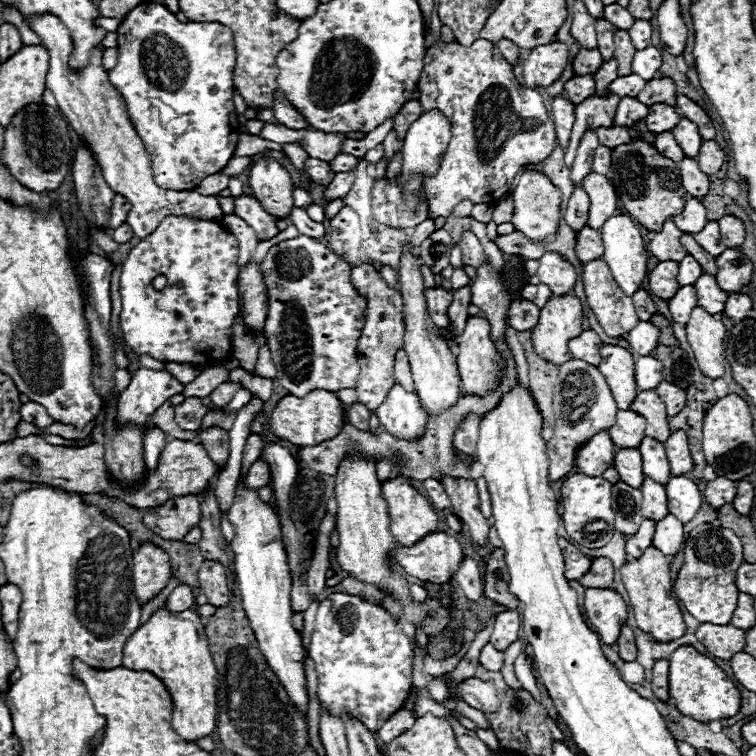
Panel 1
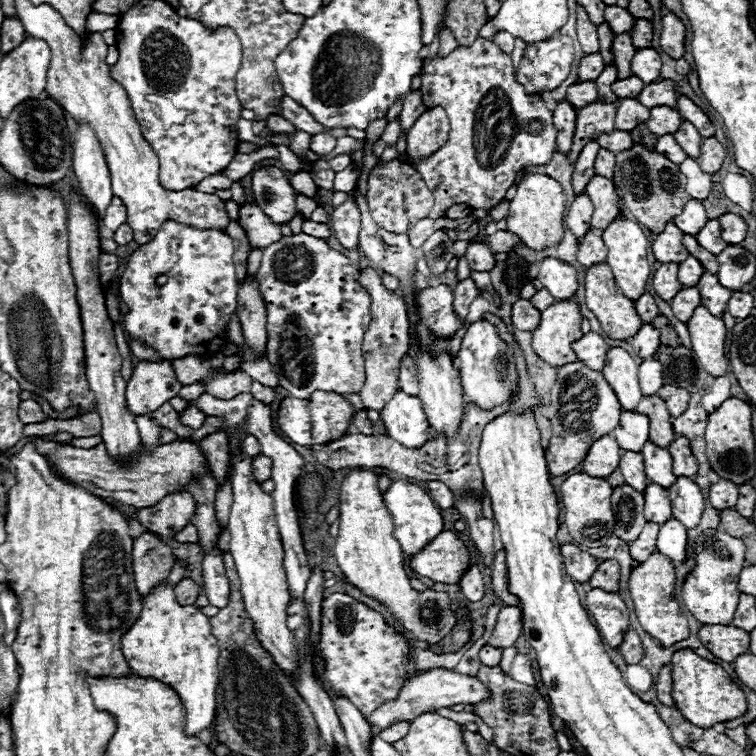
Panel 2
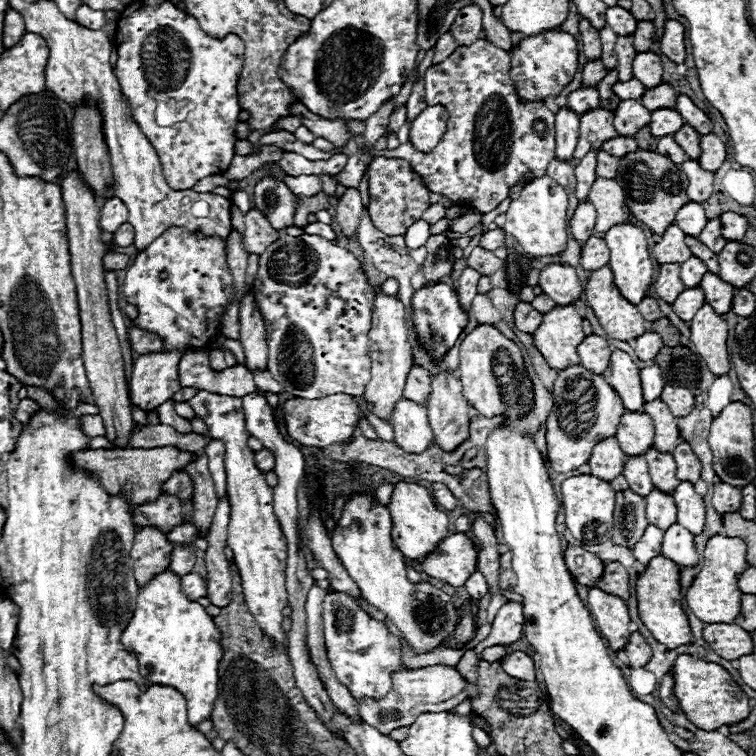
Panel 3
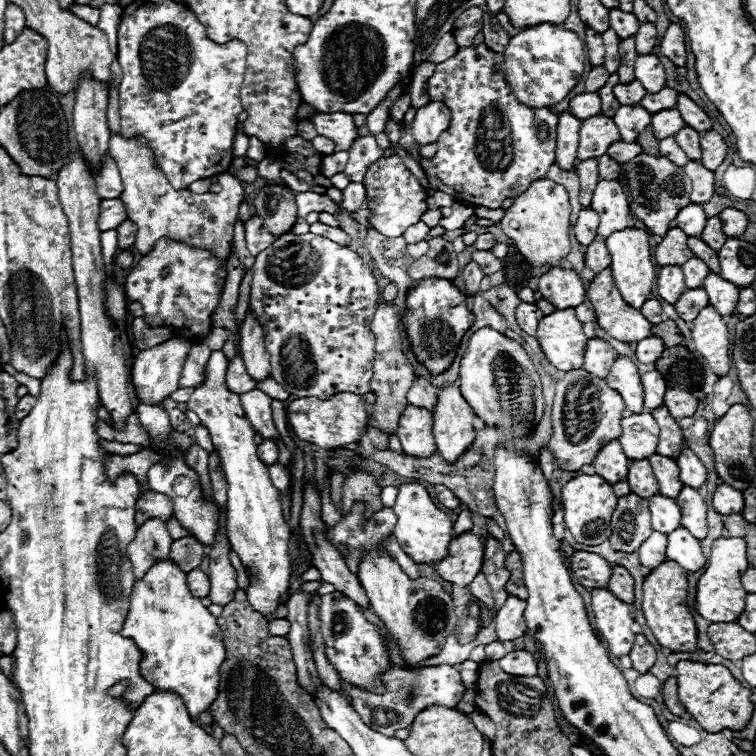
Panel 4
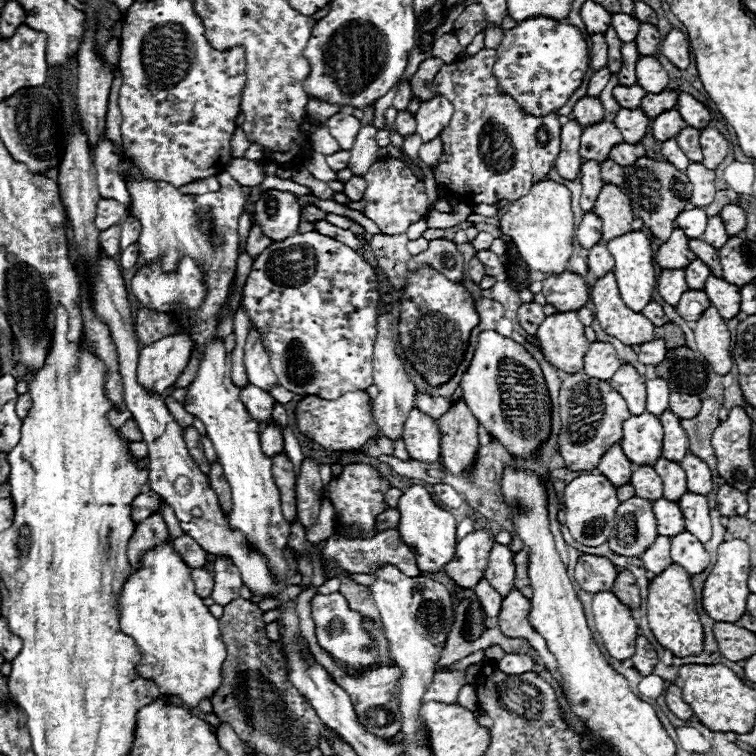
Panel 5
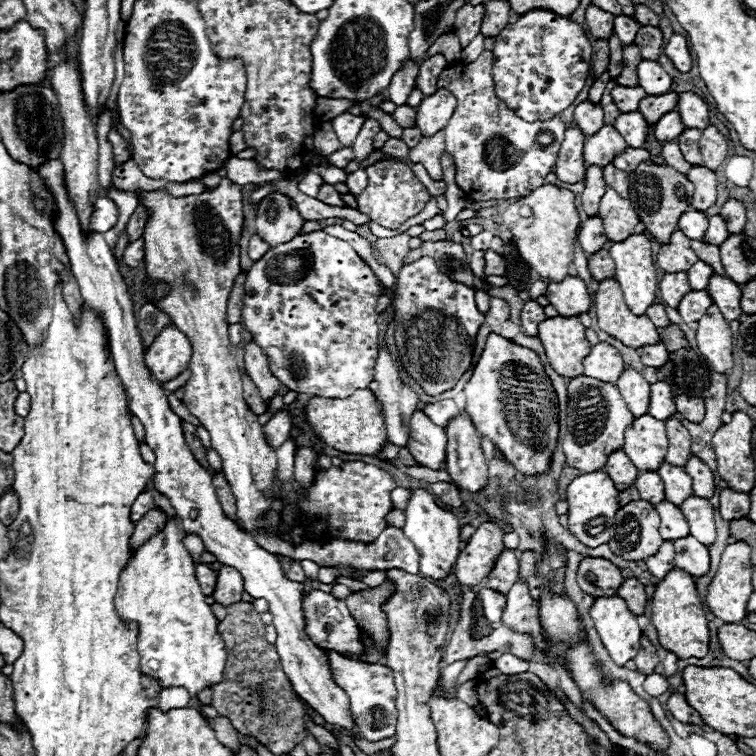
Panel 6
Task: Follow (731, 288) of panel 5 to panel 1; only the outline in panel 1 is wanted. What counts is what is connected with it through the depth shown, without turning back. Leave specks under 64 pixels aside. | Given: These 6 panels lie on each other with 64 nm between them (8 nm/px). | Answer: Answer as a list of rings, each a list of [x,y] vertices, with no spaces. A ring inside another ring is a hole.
[[[706,272],[696,280],[696,284],[692,284],[696,288],[696,296],[698,296],[698,306],[704,308],[706,312],[712,314],[720,314],[724,312],[726,300],[728,300],[728,292],[724,292],[718,284],[714,276],[708,276]]]

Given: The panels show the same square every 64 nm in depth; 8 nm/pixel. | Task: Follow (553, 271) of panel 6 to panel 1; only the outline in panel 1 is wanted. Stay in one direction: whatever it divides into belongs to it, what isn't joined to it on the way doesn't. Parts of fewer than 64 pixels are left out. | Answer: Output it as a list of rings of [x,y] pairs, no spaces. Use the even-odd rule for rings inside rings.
[[[526,170],[520,174],[518,184],[512,192],[514,198],[514,214],[512,214],[512,224],[518,232],[524,232],[528,238],[534,242],[554,238],[558,230],[558,218],[560,218],[560,190],[550,182],[548,176],[536,170]]]

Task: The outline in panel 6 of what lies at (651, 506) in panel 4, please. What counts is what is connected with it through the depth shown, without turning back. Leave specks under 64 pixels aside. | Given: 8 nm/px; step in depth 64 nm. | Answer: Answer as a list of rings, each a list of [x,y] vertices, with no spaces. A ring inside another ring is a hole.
[[[662,500],[660,504],[656,504],[656,512],[660,512],[660,536],[664,540],[676,540],[690,534],[688,522],[676,504]]]

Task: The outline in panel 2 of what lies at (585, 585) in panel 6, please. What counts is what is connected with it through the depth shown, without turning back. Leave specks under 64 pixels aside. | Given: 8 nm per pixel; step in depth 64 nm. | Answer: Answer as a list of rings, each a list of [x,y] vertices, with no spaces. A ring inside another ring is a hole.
[[[564,544],[562,552],[564,552],[566,572],[568,576],[572,576],[572,580],[586,582],[594,574],[596,564],[598,564],[594,556],[590,556],[588,552],[582,552],[578,546],[572,546],[572,544]]]

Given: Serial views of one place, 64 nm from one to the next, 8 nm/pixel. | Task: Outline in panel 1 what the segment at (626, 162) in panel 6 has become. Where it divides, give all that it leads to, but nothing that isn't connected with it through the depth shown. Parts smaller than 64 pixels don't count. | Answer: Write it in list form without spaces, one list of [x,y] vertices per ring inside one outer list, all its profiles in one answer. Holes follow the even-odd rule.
[[[620,126],[596,128],[596,134],[598,134],[600,144],[604,144],[604,146],[608,146],[608,148],[614,148],[614,146],[620,146],[620,144],[628,144],[628,142],[630,142],[628,128],[620,128]]]

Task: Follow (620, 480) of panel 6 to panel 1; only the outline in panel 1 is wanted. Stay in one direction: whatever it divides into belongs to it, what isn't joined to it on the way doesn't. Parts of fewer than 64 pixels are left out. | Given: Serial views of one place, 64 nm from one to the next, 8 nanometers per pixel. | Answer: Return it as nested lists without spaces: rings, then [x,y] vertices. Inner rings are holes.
[[[598,432],[576,450],[576,466],[588,476],[602,476],[614,462],[614,442],[606,432]]]

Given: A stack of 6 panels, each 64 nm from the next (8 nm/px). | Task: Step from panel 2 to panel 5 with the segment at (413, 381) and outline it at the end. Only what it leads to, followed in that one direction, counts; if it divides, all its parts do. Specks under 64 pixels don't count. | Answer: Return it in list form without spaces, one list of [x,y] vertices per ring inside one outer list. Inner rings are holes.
[[[416,392],[414,404],[416,404],[418,410],[426,412],[434,420],[438,420],[448,410],[448,406],[450,406],[446,398],[442,398],[442,396],[430,396],[428,392]]]

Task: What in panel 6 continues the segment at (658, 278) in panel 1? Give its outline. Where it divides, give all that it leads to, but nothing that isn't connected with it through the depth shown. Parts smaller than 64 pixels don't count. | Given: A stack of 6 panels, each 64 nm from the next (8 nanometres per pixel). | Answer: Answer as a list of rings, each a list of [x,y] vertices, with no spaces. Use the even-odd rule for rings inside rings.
[[[666,272],[664,278],[658,284],[658,290],[660,290],[662,300],[668,306],[678,308],[682,296],[690,292],[690,284],[688,284],[688,278],[686,278],[686,272]]]

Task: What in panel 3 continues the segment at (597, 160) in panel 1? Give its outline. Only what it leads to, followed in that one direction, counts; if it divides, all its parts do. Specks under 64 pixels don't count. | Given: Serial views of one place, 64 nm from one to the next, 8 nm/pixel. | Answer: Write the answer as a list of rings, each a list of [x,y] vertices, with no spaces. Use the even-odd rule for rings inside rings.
[[[600,150],[598,152],[598,162],[596,162],[596,176],[612,176],[616,178],[618,172],[618,158]]]

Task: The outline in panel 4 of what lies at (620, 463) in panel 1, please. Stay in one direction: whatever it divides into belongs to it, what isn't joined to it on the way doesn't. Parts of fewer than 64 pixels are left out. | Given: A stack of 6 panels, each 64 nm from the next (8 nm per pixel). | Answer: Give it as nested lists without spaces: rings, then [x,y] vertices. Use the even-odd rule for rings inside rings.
[[[630,460],[626,480],[630,484],[630,490],[638,496],[650,498],[650,496],[658,494],[658,482],[654,478],[654,472],[652,472],[652,466],[648,460]]]

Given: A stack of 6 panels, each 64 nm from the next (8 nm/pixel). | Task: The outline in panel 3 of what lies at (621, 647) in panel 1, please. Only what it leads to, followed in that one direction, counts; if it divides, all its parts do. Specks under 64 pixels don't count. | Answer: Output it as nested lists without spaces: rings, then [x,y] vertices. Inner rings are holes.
[[[632,632],[632,634],[630,634],[630,640],[628,640],[628,644],[624,646],[624,652],[626,652],[628,664],[630,664],[632,668],[642,668],[642,666],[650,660],[650,656],[652,656],[650,646],[646,644],[646,640],[644,640],[638,632]]]

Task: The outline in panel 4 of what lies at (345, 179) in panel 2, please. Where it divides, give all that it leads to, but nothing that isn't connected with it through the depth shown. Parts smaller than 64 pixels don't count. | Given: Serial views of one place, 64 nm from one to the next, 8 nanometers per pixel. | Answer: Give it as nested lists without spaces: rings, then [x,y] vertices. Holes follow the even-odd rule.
[[[366,134],[364,138],[358,138],[354,142],[354,150],[350,150],[344,174],[350,178],[350,182],[362,182],[368,166],[376,162],[380,156],[382,156],[382,150],[378,148],[374,136]]]

